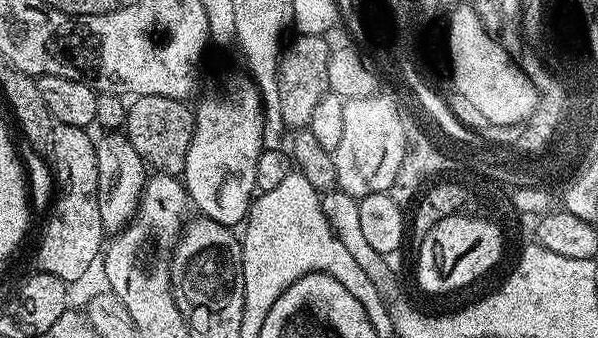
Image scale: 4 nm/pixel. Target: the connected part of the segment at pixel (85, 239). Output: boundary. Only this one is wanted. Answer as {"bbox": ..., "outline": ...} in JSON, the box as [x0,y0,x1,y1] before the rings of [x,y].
{"bbox":[36,123,107,282],"outline":[[[54,123],[53,129],[51,130],[51,138],[49,139],[49,147],[47,149],[47,163],[49,169],[52,172],[52,178],[55,185],[55,195],[52,197],[51,207],[48,209],[47,217],[45,220],[45,229],[41,232],[41,241],[37,244],[37,265],[36,267],[42,272],[47,274],[55,274],[55,278],[66,282],[72,282],[72,280],[81,280],[89,272],[89,267],[93,263],[98,263],[99,257],[103,252],[103,245],[107,240],[107,233],[103,226],[103,218],[99,214],[99,198],[97,197],[97,187],[99,186],[99,162],[97,161],[97,145],[94,137],[89,137],[90,133],[84,128],[76,128],[75,126],[63,125],[60,123]]]}

